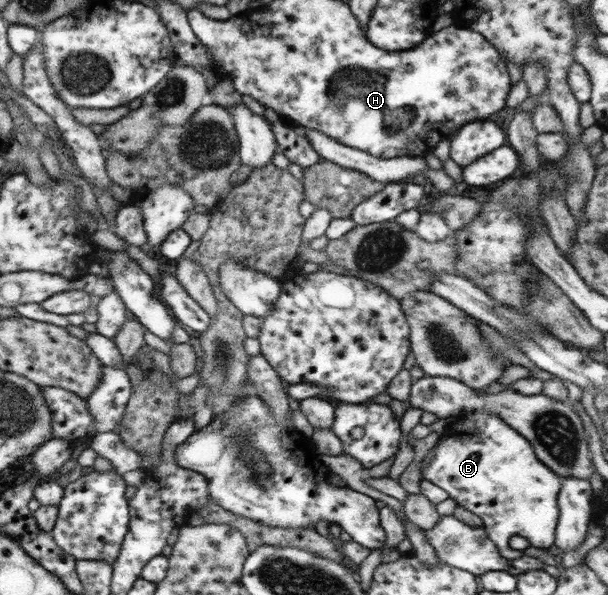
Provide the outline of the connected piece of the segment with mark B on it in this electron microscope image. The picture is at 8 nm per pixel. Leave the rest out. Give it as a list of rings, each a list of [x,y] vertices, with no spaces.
[[[474,410],[456,418],[456,422],[441,434],[438,445],[433,448],[432,461],[421,469],[423,479],[443,488],[459,507],[481,518],[482,528],[487,531],[488,538],[497,546],[503,558],[511,554],[508,543],[512,536],[527,539],[531,547],[551,550],[560,516],[558,497],[562,488],[561,478],[535,456],[532,444],[523,435],[496,414]]]

